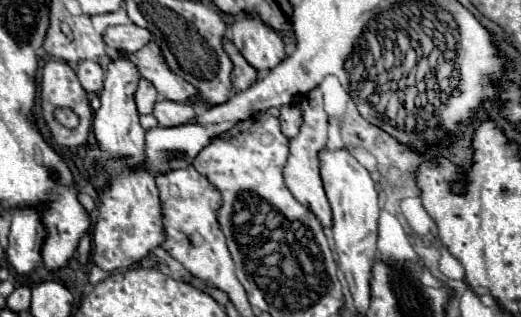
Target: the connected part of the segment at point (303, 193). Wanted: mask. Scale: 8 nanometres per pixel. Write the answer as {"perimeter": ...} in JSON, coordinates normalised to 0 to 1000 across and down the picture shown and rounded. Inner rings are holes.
{"perimeter":[[[599,281],[595,293],[580,300],[568,325],[580,344],[580,394],[576,394],[576,420],[557,445],[557,495],[545,527],[545,571],[549,571],[549,590],[557,596],[557,609],[568,621],[568,634],[576,634],[583,653],[591,653],[622,722],[633,722],[637,666],[633,666],[633,647],[630,647],[630,628],[626,628],[626,609],[622,609],[622,590],[614,571],[614,533],[610,533],[610,508],[607,508],[607,483],[614,470],[622,470],[626,438],[630,438],[630,363],[622,356],[618,293],[614,293],[614,281]]]}

